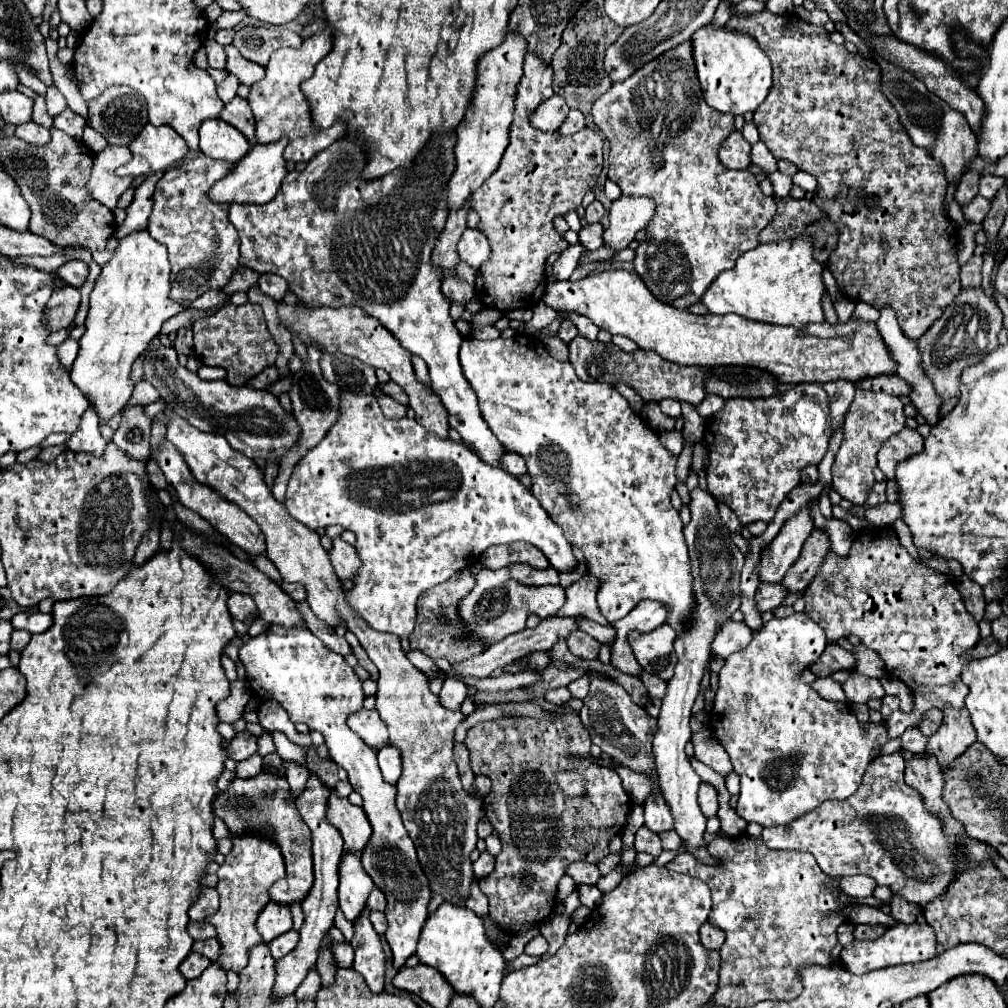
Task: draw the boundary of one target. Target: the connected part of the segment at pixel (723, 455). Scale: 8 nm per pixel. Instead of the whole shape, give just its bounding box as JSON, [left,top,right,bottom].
[704,384,830,524]

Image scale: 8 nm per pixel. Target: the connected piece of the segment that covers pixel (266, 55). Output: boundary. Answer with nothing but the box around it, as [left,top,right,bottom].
[232,26,302,66]

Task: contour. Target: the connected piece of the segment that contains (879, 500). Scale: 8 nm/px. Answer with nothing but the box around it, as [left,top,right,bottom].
[862,482,886,508]

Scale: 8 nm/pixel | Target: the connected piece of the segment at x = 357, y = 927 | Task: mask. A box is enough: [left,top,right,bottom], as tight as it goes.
[352,914,386,992]

